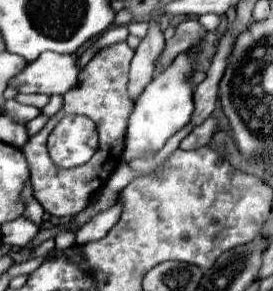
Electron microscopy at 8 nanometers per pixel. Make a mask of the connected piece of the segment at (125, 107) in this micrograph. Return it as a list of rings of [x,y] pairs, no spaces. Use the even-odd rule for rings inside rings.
[[[125,41],[101,49],[85,65],[79,85],[63,95],[65,105],[61,107],[61,111],[53,115],[49,123],[37,135],[29,137],[29,141],[23,145],[21,151],[31,167],[33,197],[43,205],[47,213],[55,217],[67,217],[83,211],[83,207],[89,205],[91,195],[95,195],[97,189],[103,187],[109,175],[117,169],[117,163],[121,161],[121,155],[123,155],[129,113],[135,109],[135,101],[127,95],[131,59],[133,59],[133,49]],[[63,115],[85,115],[95,121],[97,133],[99,133],[99,151],[93,155],[93,159],[77,169],[67,169],[67,171],[61,171],[59,167],[55,167],[47,153],[47,137],[53,131],[53,127],[59,123],[59,119],[63,119]]]

